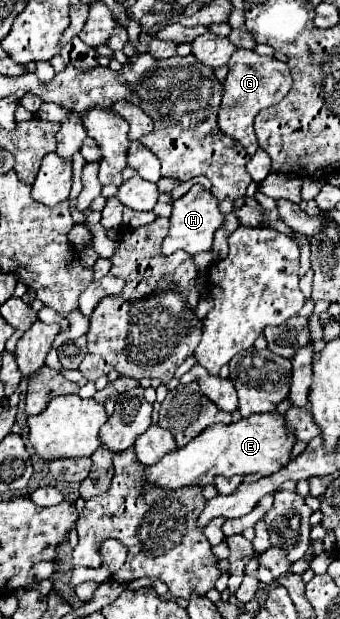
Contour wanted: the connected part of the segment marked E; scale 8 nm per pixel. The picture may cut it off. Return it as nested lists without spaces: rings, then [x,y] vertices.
[[[277,412],[255,414],[253,418],[241,418],[233,424],[205,428],[187,446],[177,448],[173,454],[161,458],[161,462],[147,466],[145,476],[149,478],[149,482],[157,486],[169,486],[171,490],[179,490],[183,486],[207,486],[213,482],[213,476],[217,474],[229,478],[237,474],[269,476],[289,464],[293,444],[295,434],[287,428],[285,416]]]

